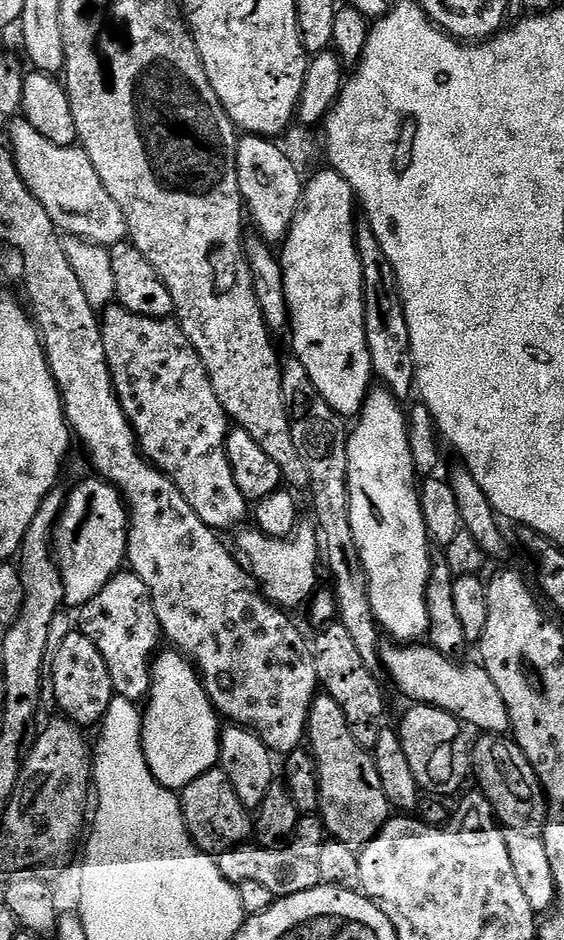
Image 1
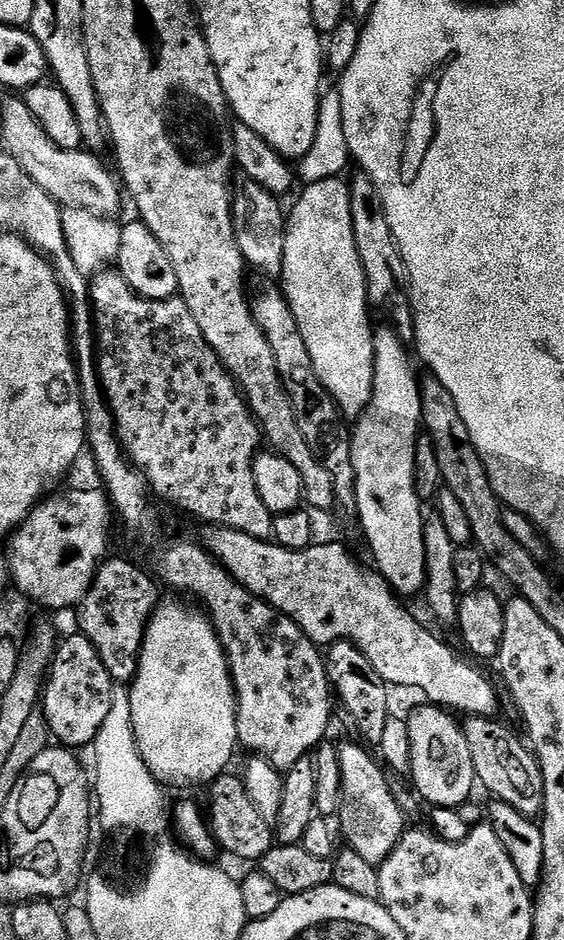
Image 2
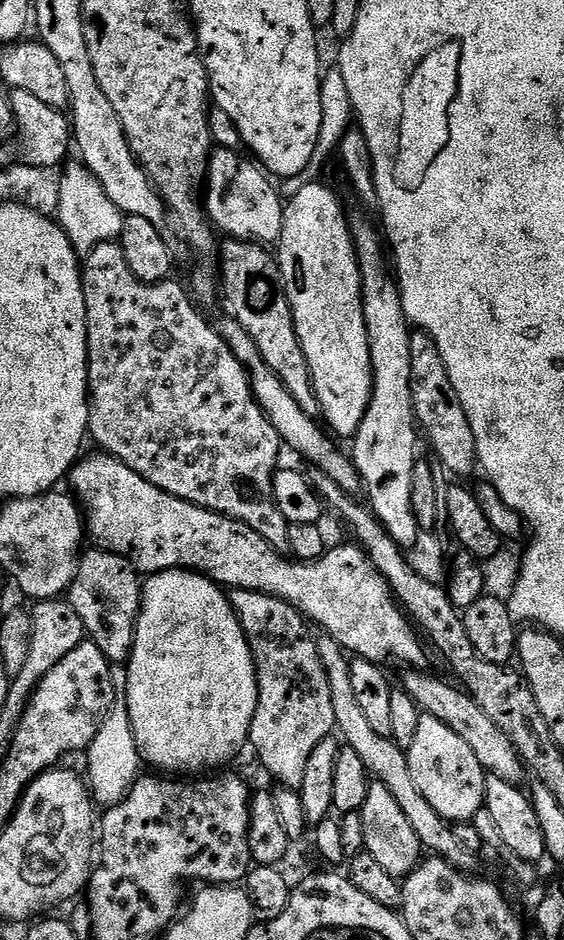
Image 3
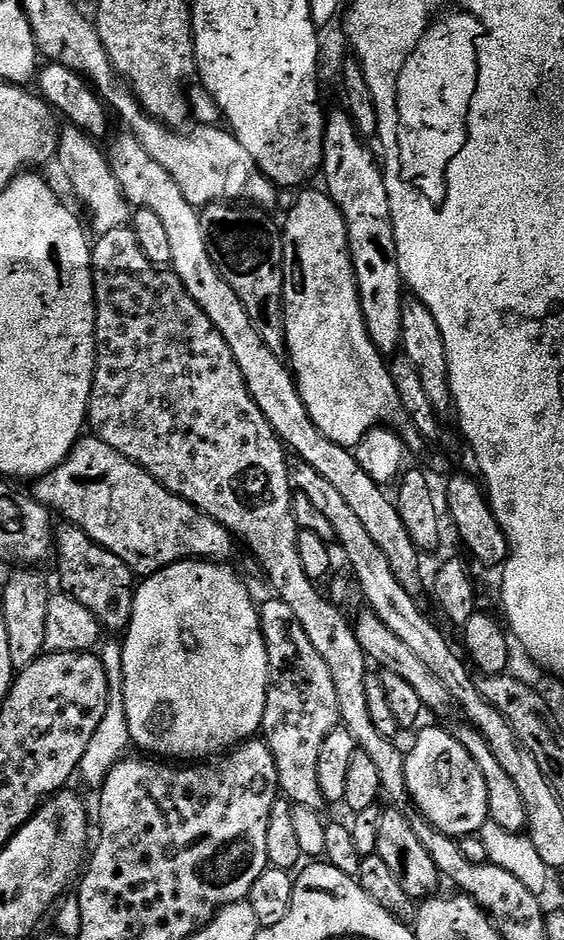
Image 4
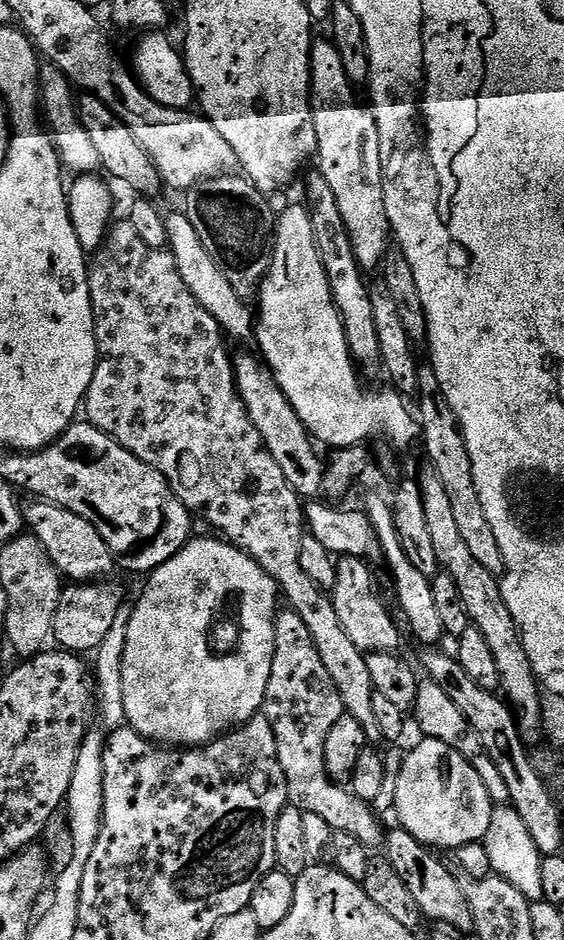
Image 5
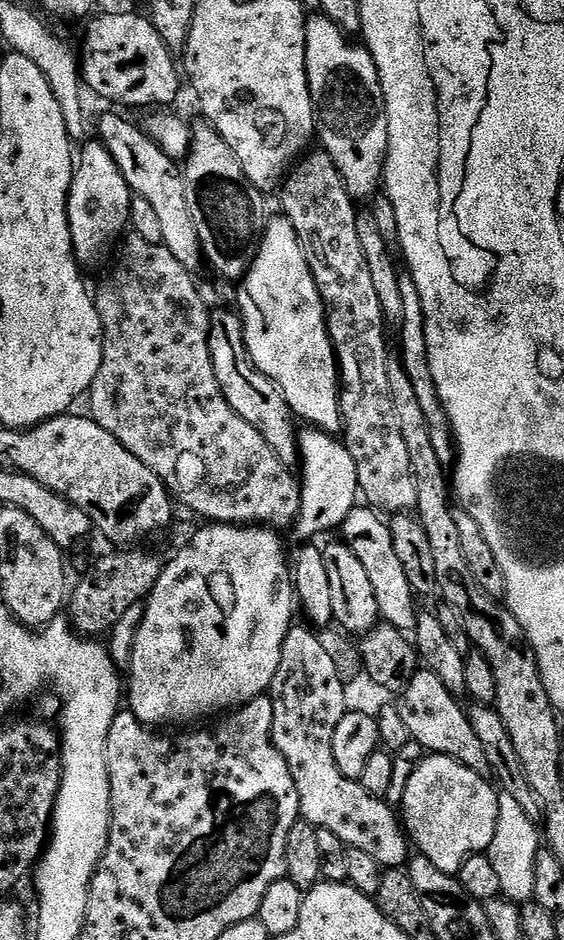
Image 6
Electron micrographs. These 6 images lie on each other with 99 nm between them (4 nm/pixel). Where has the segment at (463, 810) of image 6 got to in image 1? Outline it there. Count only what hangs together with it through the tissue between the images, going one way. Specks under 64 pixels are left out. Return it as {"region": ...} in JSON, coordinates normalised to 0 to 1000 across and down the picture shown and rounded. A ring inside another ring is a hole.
{"region":[[[738,749],[725,753],[730,754],[706,770],[706,778],[720,806],[727,806],[727,819],[734,819],[734,828],[746,839],[768,848],[793,849],[809,841],[814,844],[824,837],[823,829],[833,826],[833,791],[816,784],[816,767],[782,753],[764,753],[761,749]]]}

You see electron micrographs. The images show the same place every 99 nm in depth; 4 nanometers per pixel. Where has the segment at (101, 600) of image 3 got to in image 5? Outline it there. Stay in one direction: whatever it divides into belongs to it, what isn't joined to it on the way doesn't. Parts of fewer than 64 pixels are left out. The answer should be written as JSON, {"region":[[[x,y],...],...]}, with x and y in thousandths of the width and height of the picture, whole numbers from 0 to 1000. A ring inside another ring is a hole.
{"region":[[[57,530],[51,533],[39,540],[44,559],[53,563],[55,569],[74,577],[74,583],[82,585],[82,589],[89,589],[89,596],[115,618],[129,622],[160,621],[183,618],[197,614],[191,612],[199,607],[207,607],[209,597],[204,590],[188,581],[188,577],[181,577],[181,568],[174,568],[174,564],[167,564],[167,560],[152,555],[152,551],[138,551],[138,547],[124,547],[124,543],[96,538],[80,532]]]}

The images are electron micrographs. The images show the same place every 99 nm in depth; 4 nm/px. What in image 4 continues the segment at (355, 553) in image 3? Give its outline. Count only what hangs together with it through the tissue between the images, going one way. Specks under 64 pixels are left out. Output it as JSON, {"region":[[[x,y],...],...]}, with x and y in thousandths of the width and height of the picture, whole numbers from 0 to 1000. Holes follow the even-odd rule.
{"region":[[[168,462],[137,468],[121,486],[105,496],[78,506],[64,507],[53,527],[94,546],[108,545],[113,548],[108,550],[119,556],[144,562],[161,574],[195,585],[195,589],[209,589],[209,594],[216,594],[216,598],[223,598],[236,610],[248,612],[250,609],[250,614],[255,615],[300,604],[319,596],[360,594],[378,598],[410,597],[411,579],[415,580],[411,567],[353,545],[337,534],[294,521],[264,504],[261,498],[246,498],[230,491],[230,487],[209,483],[202,474],[188,474],[188,470],[181,470]]]}

